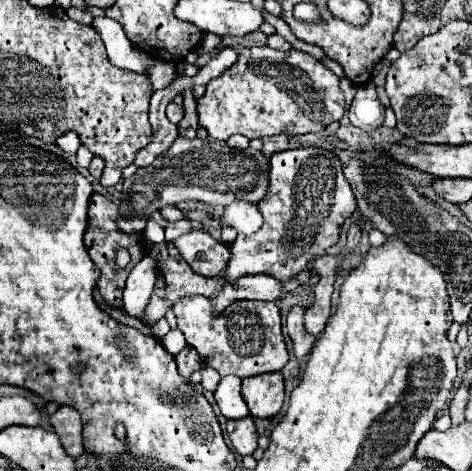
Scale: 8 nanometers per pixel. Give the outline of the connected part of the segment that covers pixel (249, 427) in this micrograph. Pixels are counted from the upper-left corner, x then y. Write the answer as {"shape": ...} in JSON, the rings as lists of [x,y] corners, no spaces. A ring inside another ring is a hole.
{"shape":[[[243,417],[237,421],[227,421],[227,433],[237,453],[241,455],[253,455],[257,445],[257,429],[253,423],[253,417]]]}

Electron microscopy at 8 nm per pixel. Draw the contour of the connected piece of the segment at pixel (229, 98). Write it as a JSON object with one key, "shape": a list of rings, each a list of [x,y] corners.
{"shape":[[[247,47],[239,53],[237,61],[227,71],[209,81],[205,95],[197,99],[199,125],[209,133],[209,137],[217,141],[227,141],[235,133],[245,135],[249,139],[255,137],[261,139],[281,133],[289,135],[319,133],[329,123],[341,121],[343,113],[345,113],[345,95],[339,89],[339,77],[333,75],[321,61],[297,49],[285,53],[275,51],[271,47]]]}

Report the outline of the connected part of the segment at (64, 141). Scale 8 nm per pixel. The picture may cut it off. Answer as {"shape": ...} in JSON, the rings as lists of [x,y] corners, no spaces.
{"shape":[[[69,131],[69,133],[65,133],[65,135],[61,135],[59,139],[57,139],[57,147],[61,149],[61,151],[65,151],[67,155],[75,155],[77,153],[77,149],[79,149],[79,137],[73,133],[73,131]]]}

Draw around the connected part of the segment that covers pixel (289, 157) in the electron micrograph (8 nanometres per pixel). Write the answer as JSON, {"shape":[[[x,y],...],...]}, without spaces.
{"shape":[[[299,147],[291,151],[281,151],[271,157],[269,169],[269,193],[259,203],[259,211],[263,213],[263,227],[253,235],[237,235],[231,249],[231,261],[225,269],[225,279],[233,281],[243,275],[267,273],[281,281],[287,281],[301,271],[311,271],[309,263],[321,257],[329,247],[333,247],[341,237],[343,223],[353,215],[357,207],[355,195],[343,177],[343,165],[331,151],[317,147]]]}

